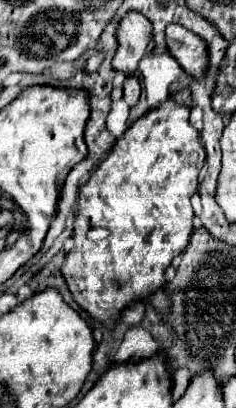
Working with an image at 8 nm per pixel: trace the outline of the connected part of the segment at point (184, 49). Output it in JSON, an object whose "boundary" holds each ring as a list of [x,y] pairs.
{"boundary":[[[170,23],[166,27],[166,43],[170,55],[180,63],[180,67],[192,77],[204,77],[208,71],[208,45],[204,39],[180,27],[178,23]]]}

